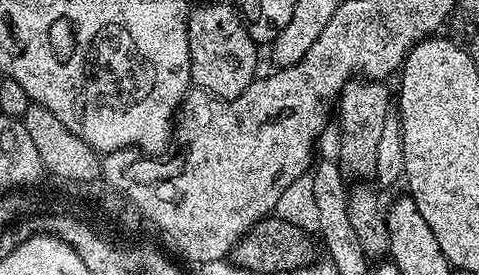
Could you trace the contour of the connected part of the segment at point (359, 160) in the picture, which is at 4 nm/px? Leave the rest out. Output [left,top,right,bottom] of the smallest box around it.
[338,76,394,180]

